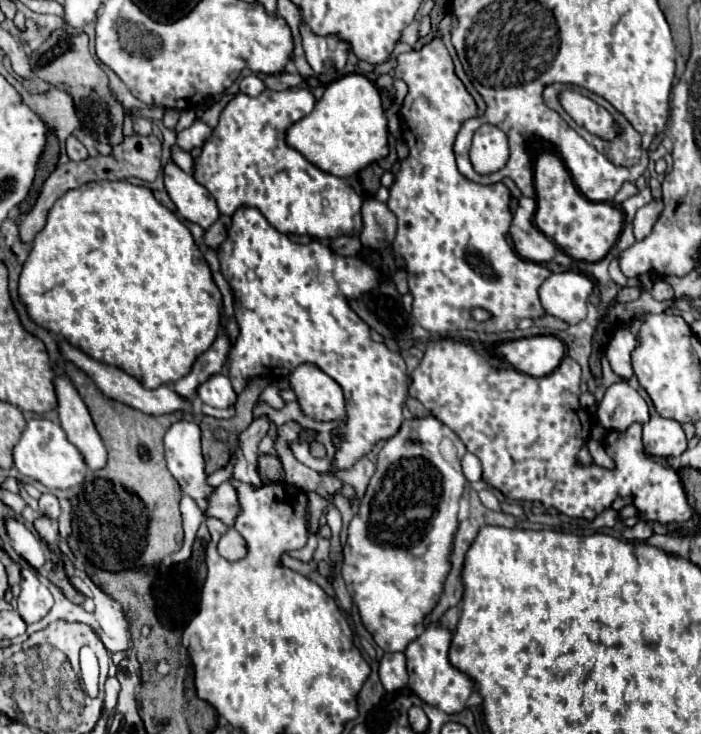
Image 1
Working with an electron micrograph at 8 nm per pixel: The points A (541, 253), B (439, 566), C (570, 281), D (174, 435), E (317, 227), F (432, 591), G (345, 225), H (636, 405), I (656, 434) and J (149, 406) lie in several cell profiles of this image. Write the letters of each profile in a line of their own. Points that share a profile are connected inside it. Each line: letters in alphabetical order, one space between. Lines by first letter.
A
B F
C
D
E G
H
I
J

